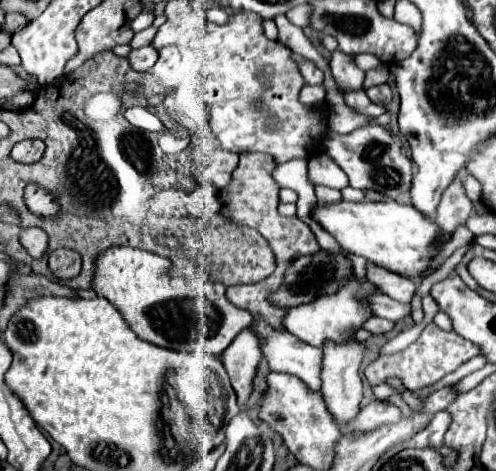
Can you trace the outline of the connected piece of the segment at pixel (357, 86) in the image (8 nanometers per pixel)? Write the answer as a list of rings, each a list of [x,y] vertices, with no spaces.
[[[336,49],[332,53],[332,61],[330,61],[330,69],[332,69],[332,75],[334,75],[334,81],[338,85],[338,89],[342,93],[348,93],[348,91],[362,91],[362,83],[364,83],[364,71],[360,71],[350,55],[342,53],[340,49]]]

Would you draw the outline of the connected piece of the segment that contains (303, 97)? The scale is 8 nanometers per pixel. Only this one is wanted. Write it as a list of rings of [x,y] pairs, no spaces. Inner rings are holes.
[[[324,84],[311,86],[306,85],[300,92],[300,101],[305,105],[314,105],[325,98]]]

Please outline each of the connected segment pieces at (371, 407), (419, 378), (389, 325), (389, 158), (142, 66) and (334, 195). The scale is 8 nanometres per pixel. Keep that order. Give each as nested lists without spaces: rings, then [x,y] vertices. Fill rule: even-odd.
[[[372,401],[360,409],[360,415],[356,415],[354,421],[348,423],[348,427],[354,431],[360,431],[360,429],[368,431],[368,429],[374,429],[382,423],[394,423],[400,417],[402,417],[402,413],[398,411],[398,407],[382,403],[382,401]]]
[[[426,327],[420,337],[408,345],[404,351],[394,353],[394,355],[382,355],[368,367],[368,377],[372,381],[384,381],[388,377],[398,377],[408,389],[422,389],[426,385],[436,383],[438,379],[446,377],[448,373],[456,371],[462,363],[470,361],[472,357],[478,355],[478,347],[474,343],[462,339],[454,331],[442,331],[438,327]]]
[[[370,317],[370,319],[366,319],[366,323],[362,323],[362,329],[370,331],[372,335],[378,335],[378,333],[388,333],[390,329],[394,329],[394,323],[388,321],[388,319]]]
[[[368,125],[348,135],[328,131],[322,145],[324,153],[340,165],[340,169],[348,175],[350,185],[356,189],[374,189],[380,191],[384,199],[396,201],[398,197],[406,195],[412,187],[412,161],[402,153],[402,147],[394,141],[388,129],[380,125]]]
[[[152,45],[140,47],[140,49],[132,49],[130,55],[128,55],[128,61],[130,61],[130,67],[134,71],[148,71],[158,61],[158,53],[156,53],[156,49]]]
[[[316,187],[316,197],[320,203],[330,203],[330,201],[340,201],[340,191],[332,187]]]

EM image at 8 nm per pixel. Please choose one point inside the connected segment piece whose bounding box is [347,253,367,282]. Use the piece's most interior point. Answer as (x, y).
(359, 264)

